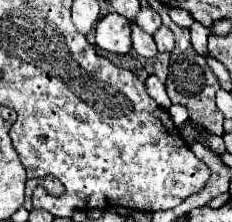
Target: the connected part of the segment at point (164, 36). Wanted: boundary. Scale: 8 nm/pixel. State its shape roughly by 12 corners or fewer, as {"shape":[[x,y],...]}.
{"shape":[[161,26],[153,34],[159,52],[171,52],[173,32]]}

